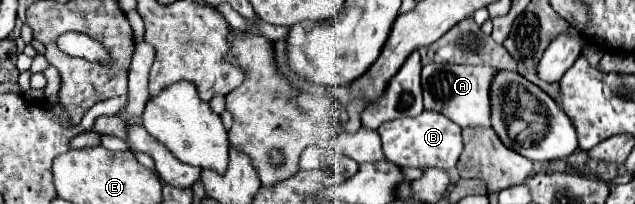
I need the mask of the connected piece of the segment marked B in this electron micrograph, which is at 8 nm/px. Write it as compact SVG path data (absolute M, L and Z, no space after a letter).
M423 111L417 117L403 117L383 123L379 127L379 135L383 141L383 153L389 161L399 167L439 167L439 169L453 169L461 151L461 127L455 125L445 115L437 111Z

